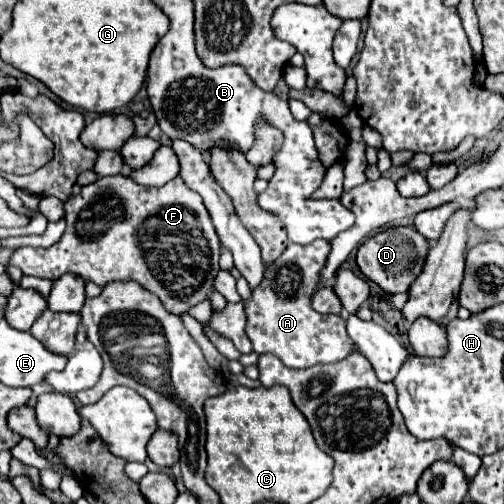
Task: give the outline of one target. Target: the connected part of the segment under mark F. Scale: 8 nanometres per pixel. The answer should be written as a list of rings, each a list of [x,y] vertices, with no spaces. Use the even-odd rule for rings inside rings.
[[[122,174],[104,176],[104,178],[98,178],[94,184],[84,186],[80,194],[72,196],[72,198],[64,204],[64,208],[66,208],[66,230],[64,230],[62,238],[60,238],[54,246],[50,246],[50,248],[18,248],[18,250],[14,250],[14,254],[12,254],[10,260],[8,260],[8,266],[20,268],[22,274],[26,274],[26,276],[48,278],[48,280],[56,280],[56,278],[60,278],[62,274],[72,272],[72,274],[76,274],[76,276],[80,276],[80,278],[84,278],[84,280],[90,280],[90,282],[94,282],[94,284],[98,284],[98,286],[106,286],[106,284],[116,282],[116,280],[122,280],[122,282],[124,282],[124,280],[134,280],[134,282],[138,282],[144,290],[156,294],[156,296],[160,298],[162,306],[164,306],[168,312],[172,312],[172,314],[184,314],[184,312],[188,312],[192,306],[196,306],[196,304],[200,304],[202,300],[208,298],[208,294],[210,294],[210,290],[212,290],[212,282],[214,282],[216,274],[220,272],[220,266],[218,266],[220,240],[218,240],[218,236],[216,236],[216,230],[214,230],[214,224],[212,224],[212,220],[210,220],[210,214],[208,214],[206,206],[202,204],[202,198],[200,198],[196,192],[192,192],[192,190],[184,184],[182,178],[174,178],[174,180],[170,180],[168,184],[160,186],[160,188],[144,188],[142,184],[136,184],[130,176],[122,176]]]

